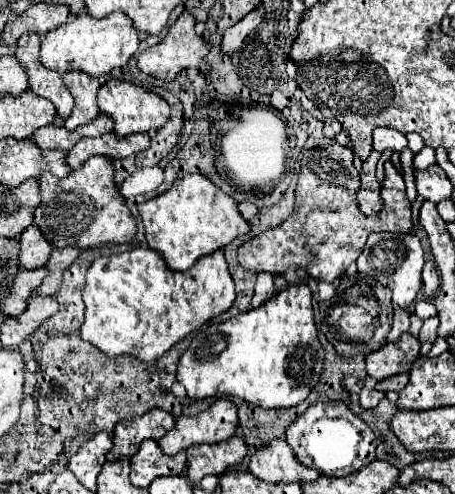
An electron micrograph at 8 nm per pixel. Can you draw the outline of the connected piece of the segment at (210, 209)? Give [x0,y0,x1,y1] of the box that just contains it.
[139,174,251,272]

